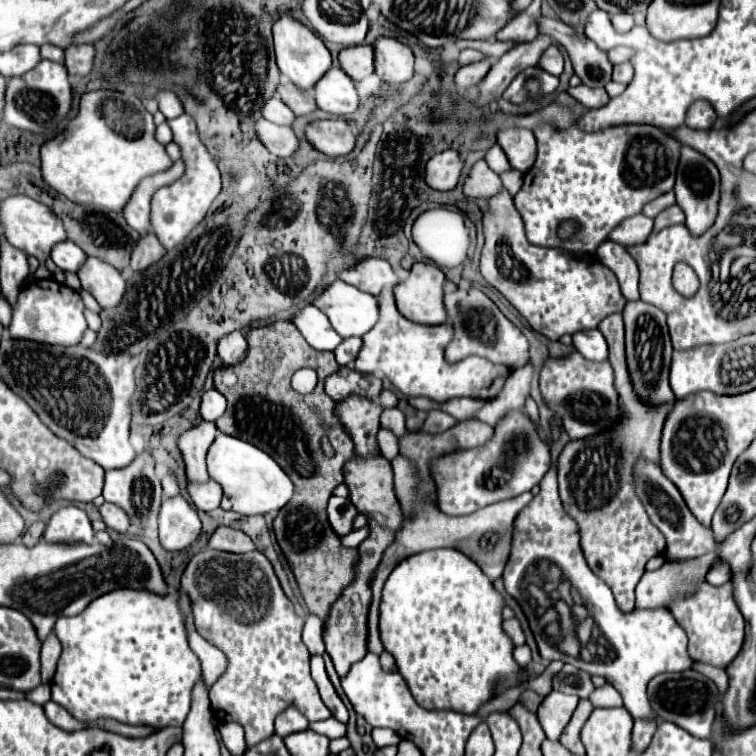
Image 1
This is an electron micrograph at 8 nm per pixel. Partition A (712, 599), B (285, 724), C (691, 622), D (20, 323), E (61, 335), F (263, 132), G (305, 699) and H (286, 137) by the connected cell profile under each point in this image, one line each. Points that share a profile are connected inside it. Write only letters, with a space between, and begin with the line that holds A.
A C
B
D E
F H
G

